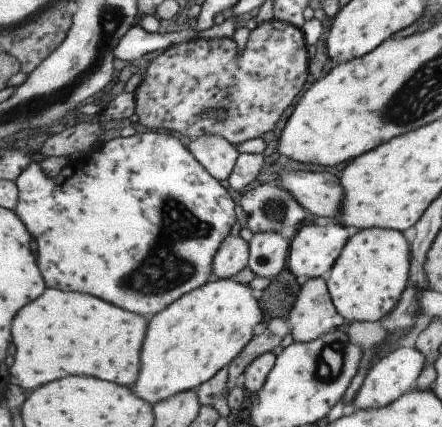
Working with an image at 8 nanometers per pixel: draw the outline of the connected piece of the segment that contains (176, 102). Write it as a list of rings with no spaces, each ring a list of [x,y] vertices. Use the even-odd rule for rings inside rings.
[[[274,18],[251,31],[243,50],[233,37],[198,38],[172,45],[148,64],[144,80],[135,92],[138,121],[148,129],[166,128],[191,140],[220,135],[237,145],[264,136],[276,128],[308,82],[310,56],[304,35],[303,29]],[[220,109],[225,112],[224,119],[216,120],[213,114]]]

